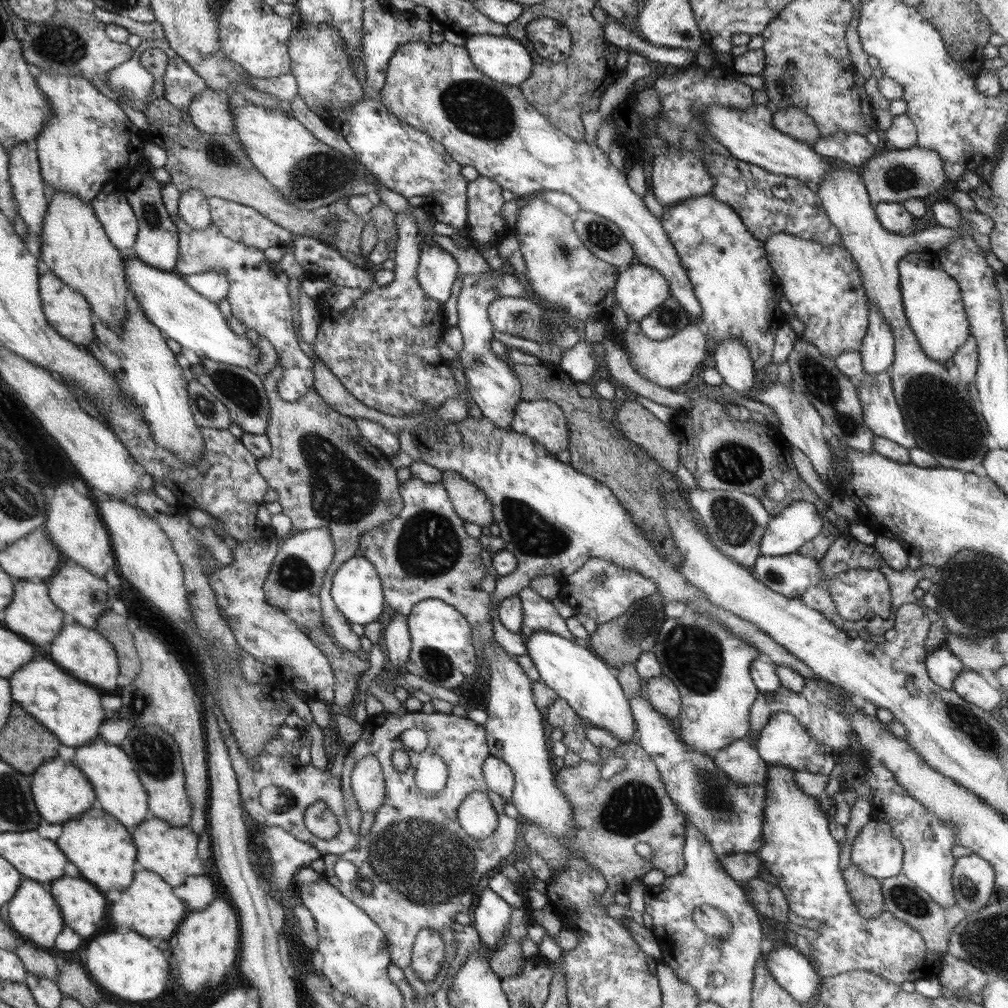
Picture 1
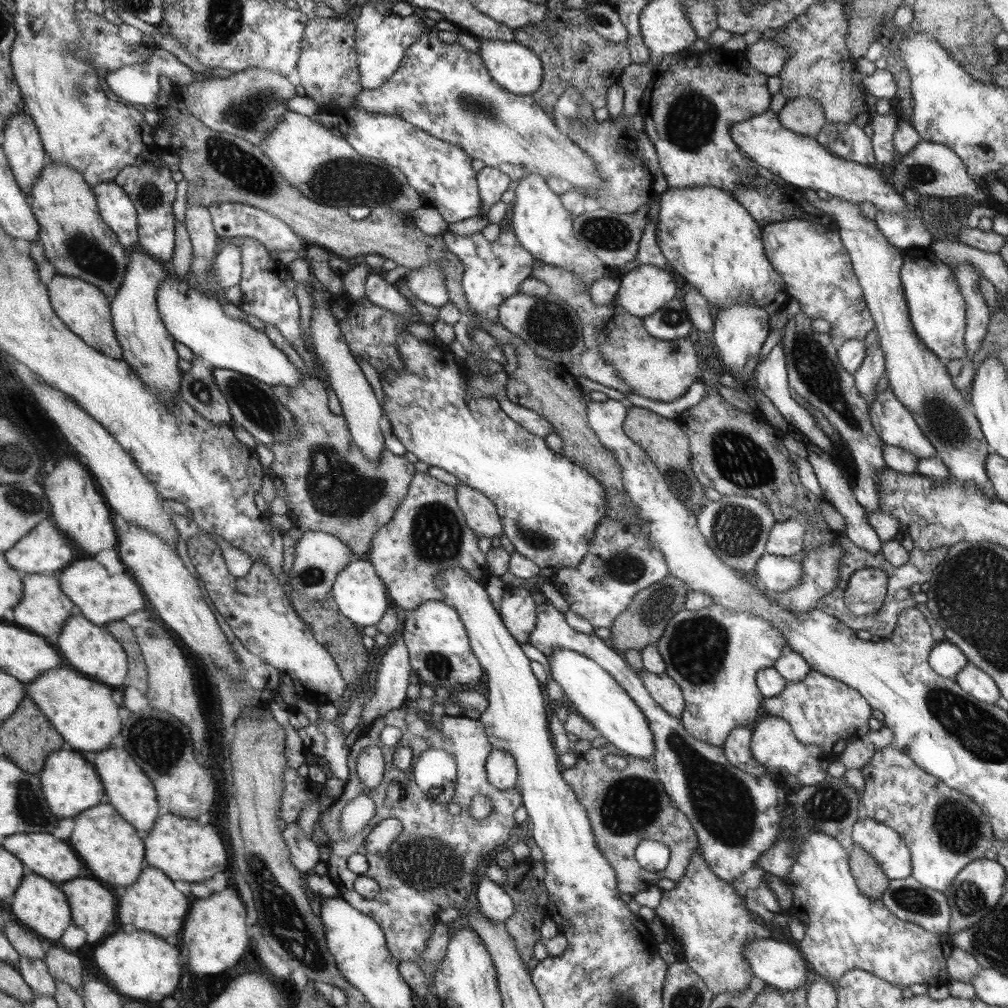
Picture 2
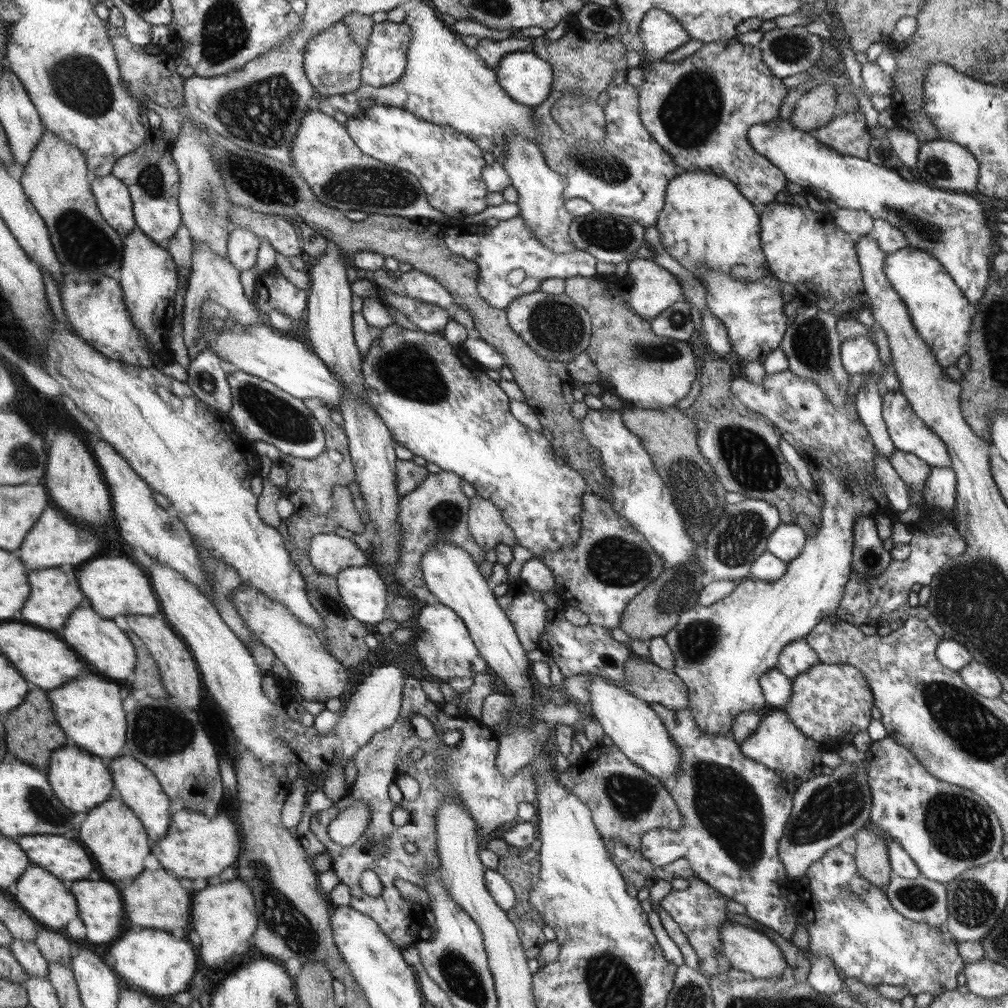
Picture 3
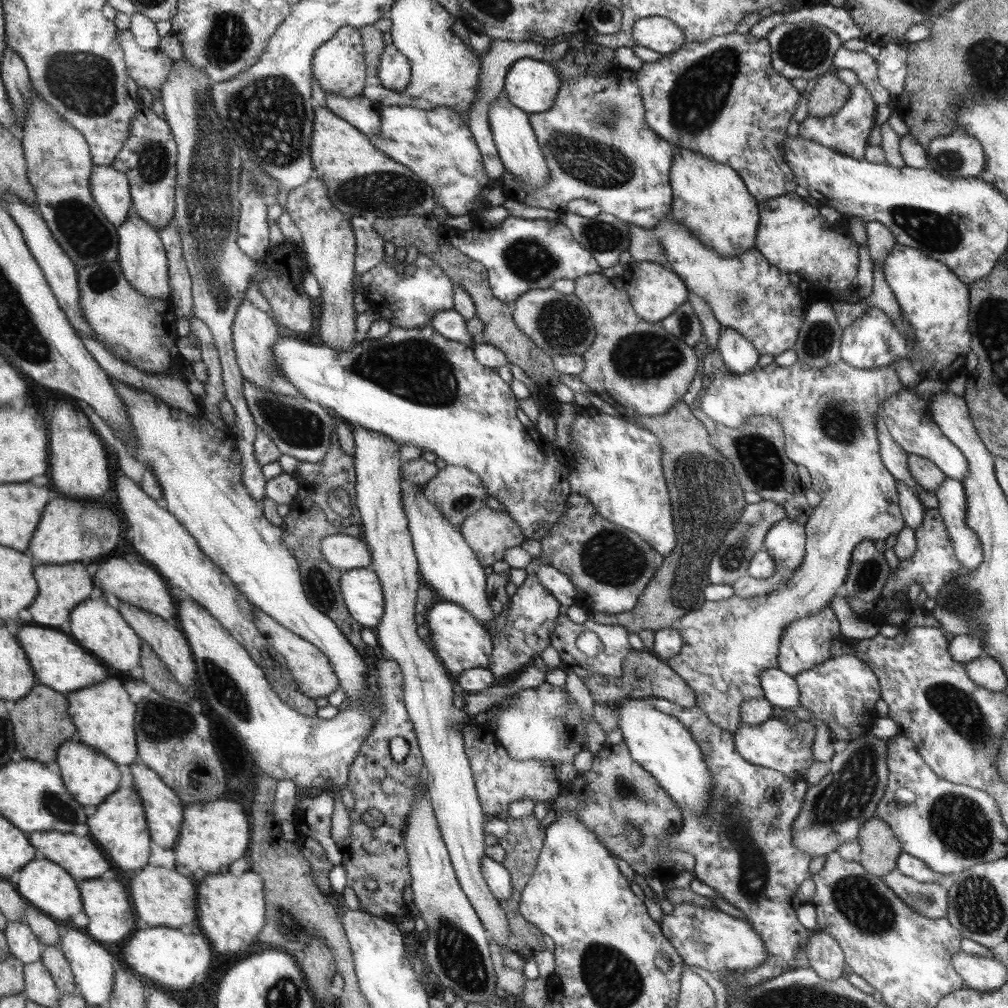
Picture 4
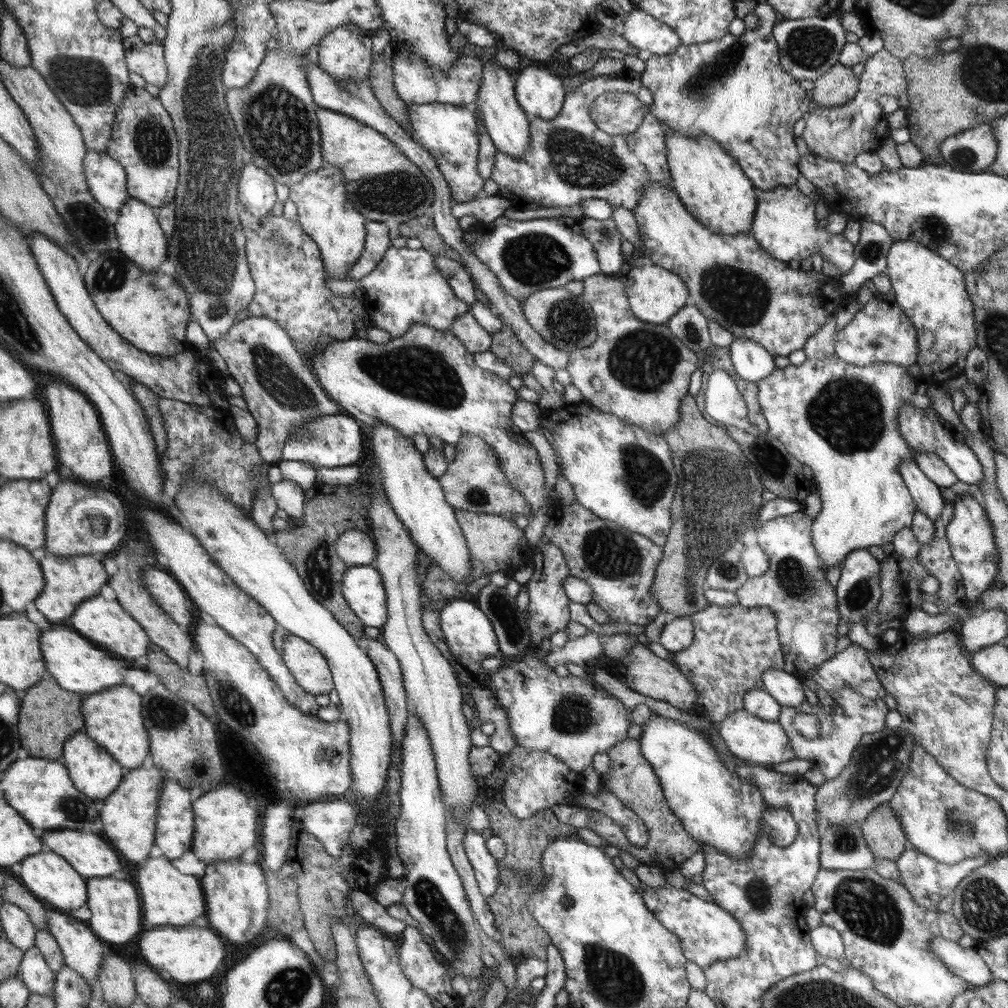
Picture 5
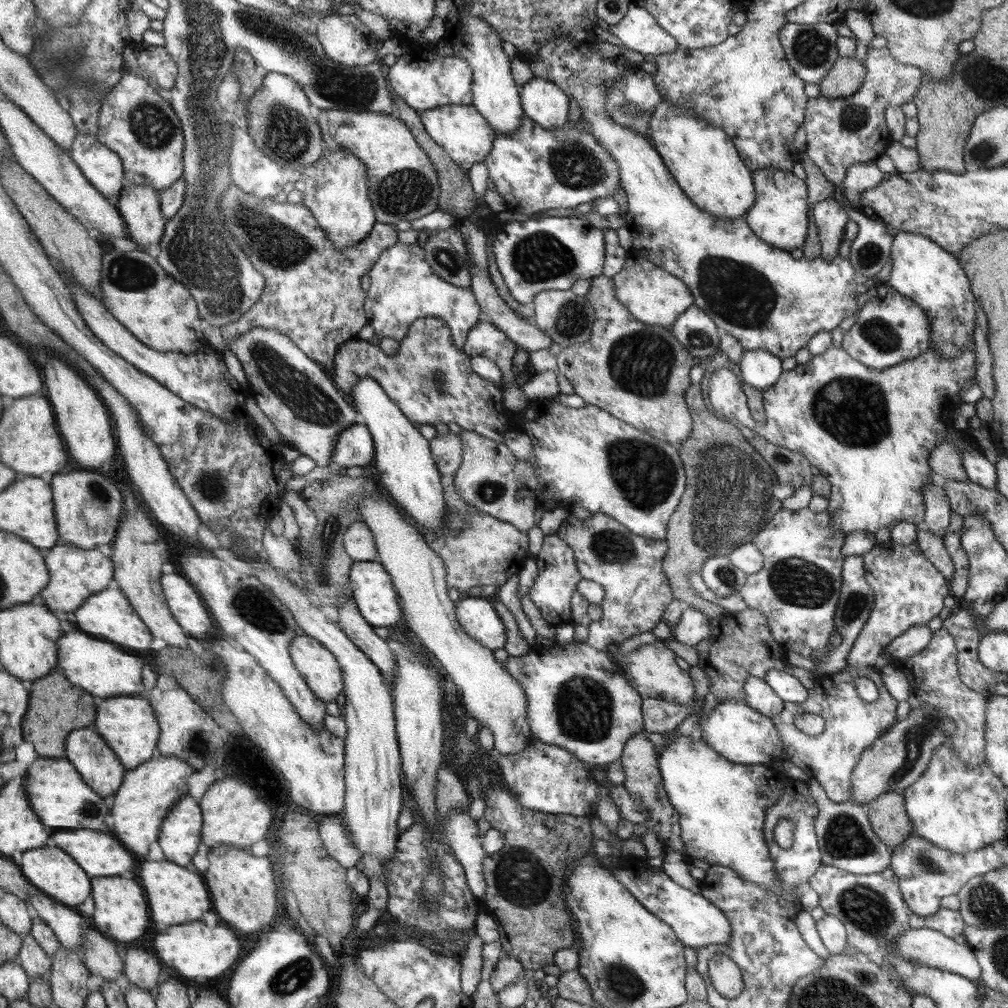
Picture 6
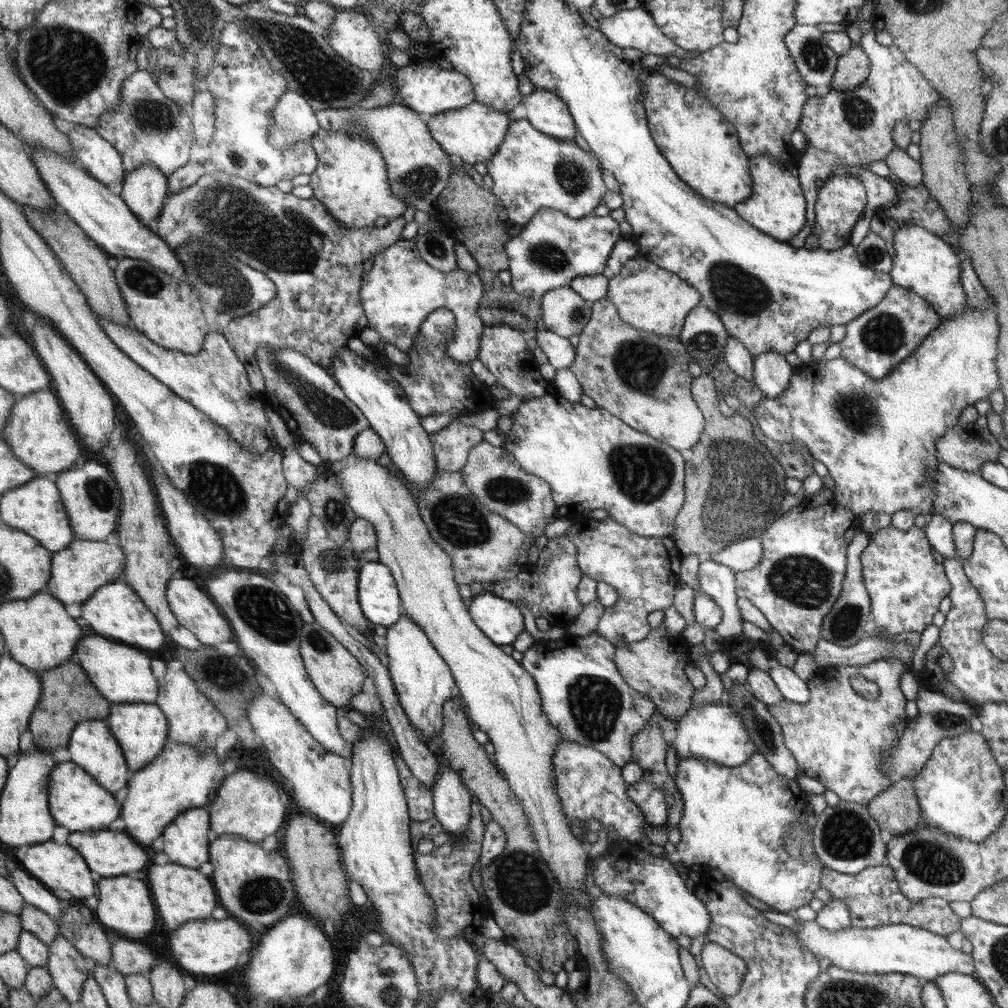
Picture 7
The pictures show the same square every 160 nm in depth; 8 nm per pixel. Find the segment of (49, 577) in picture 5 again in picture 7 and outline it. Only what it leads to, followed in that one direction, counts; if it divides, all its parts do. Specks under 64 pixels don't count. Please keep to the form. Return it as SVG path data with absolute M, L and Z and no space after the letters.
M72 539L68 548L52 554L51 582L47 590L62 604L84 603L105 584L116 581L126 571L127 554L117 540L94 542Z

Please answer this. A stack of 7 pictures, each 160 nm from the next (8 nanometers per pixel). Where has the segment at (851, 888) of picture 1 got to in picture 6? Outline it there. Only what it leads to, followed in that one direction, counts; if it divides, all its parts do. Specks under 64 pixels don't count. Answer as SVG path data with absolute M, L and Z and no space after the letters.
M885 792L865 806L873 831L892 850L903 844L914 828L906 809L906 797L901 792Z

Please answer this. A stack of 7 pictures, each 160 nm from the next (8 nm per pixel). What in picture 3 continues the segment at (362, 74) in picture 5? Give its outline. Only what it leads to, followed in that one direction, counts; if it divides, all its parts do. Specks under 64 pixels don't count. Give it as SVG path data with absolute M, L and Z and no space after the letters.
M339 22L312 36L304 48L303 67L307 70L308 81L320 96L344 95L356 92L356 88L363 84L363 58L363 47L355 41L347 26Z

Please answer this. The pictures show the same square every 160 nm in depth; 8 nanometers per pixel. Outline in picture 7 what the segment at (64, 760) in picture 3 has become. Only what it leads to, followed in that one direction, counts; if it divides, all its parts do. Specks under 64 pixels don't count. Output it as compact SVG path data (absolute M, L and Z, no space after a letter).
M86 720L75 727L71 734L71 742L68 743L70 758L74 764L84 768L86 773L96 778L96 781L108 792L115 794L118 790L126 788L127 784L134 776L131 768L128 768L123 749L120 748L119 741L111 733L106 720Z

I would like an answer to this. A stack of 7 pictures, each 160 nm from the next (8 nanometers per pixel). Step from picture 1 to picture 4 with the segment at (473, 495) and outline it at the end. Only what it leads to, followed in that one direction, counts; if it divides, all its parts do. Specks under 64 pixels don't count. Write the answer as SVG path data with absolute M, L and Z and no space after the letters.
M488 506L468 516L461 526L461 533L478 554L479 561L488 567L504 561L506 550L525 540L523 530L514 519Z

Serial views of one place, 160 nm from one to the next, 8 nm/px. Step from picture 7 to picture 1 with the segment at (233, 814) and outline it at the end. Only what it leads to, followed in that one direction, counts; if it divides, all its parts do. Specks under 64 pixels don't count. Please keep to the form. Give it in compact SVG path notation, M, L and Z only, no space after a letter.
M150 816L144 819L137 827L132 829L132 840L139 849L139 861L144 869L155 872L168 880L173 888L182 886L187 876L204 875L204 864L198 858L198 840L200 834L194 833L190 825L176 827Z

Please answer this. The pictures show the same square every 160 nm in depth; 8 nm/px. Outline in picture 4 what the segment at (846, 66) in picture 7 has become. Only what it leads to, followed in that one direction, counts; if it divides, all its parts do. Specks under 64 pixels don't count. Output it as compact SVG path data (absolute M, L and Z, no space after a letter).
M833 67L827 75L817 79L808 96L809 116L824 118L836 114L851 96L851 90L836 76Z

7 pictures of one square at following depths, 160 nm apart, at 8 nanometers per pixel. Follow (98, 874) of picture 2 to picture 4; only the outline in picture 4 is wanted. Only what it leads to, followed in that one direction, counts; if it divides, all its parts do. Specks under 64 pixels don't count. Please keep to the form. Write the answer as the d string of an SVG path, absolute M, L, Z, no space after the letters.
M133 785L120 788L108 795L106 802L92 808L94 814L88 817L89 835L104 848L104 852L108 852L112 864L122 872L138 870L148 864L152 838L150 838L151 834L148 834L147 817L144 811L143 801L140 800L140 795Z

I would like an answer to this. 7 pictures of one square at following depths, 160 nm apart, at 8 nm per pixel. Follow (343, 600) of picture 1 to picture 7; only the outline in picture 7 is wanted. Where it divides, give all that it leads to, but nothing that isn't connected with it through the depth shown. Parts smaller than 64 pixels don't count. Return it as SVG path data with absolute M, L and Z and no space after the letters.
M360 561L357 599L371 626L392 627L403 614L394 574L379 562Z

